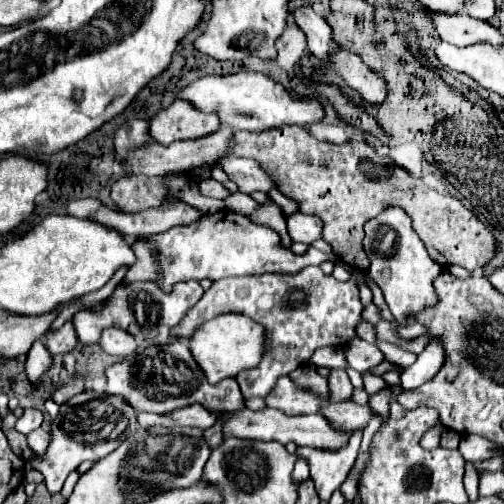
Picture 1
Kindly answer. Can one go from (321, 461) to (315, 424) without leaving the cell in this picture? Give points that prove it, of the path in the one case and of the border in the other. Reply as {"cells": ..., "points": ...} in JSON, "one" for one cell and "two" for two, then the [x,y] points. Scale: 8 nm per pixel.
{"cells":"two","points":[[298,447],[320,448],[321,450],[328,452],[341,450],[341,448],[345,447],[346,443],[348,443],[349,441],[350,431]]}

